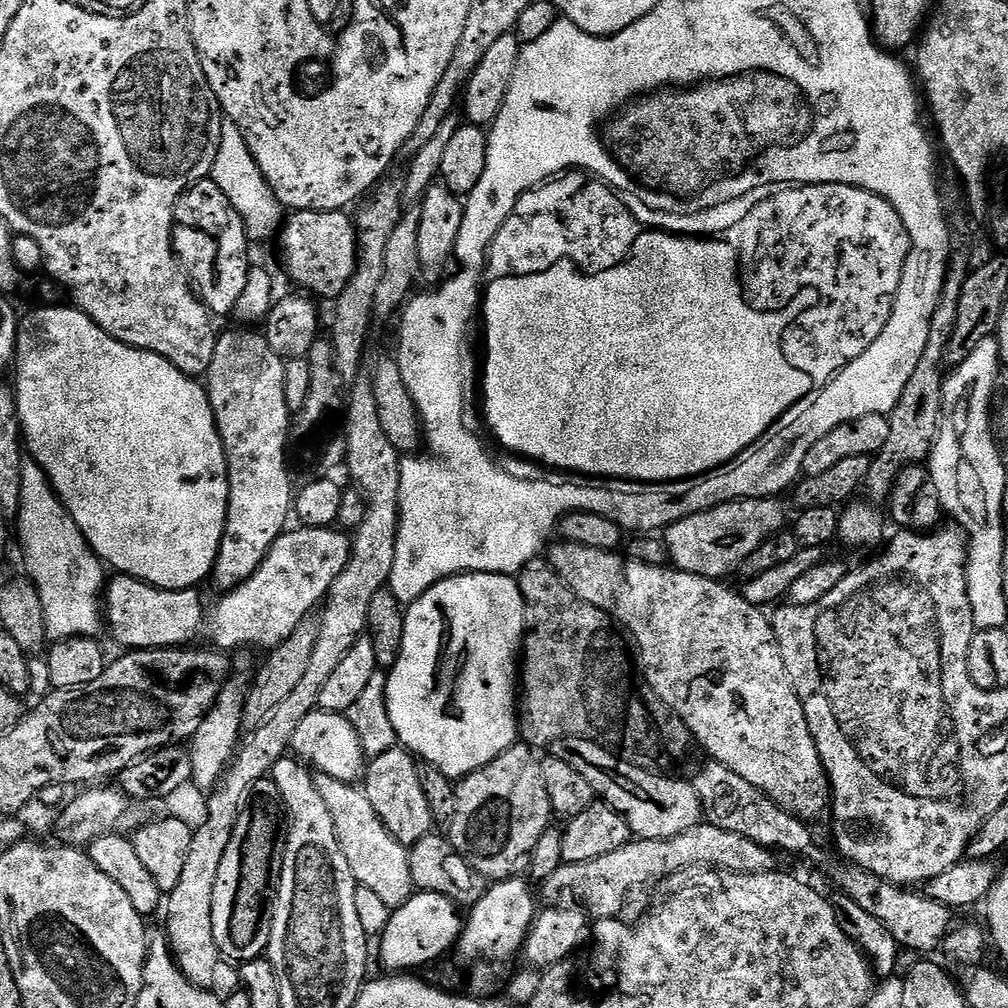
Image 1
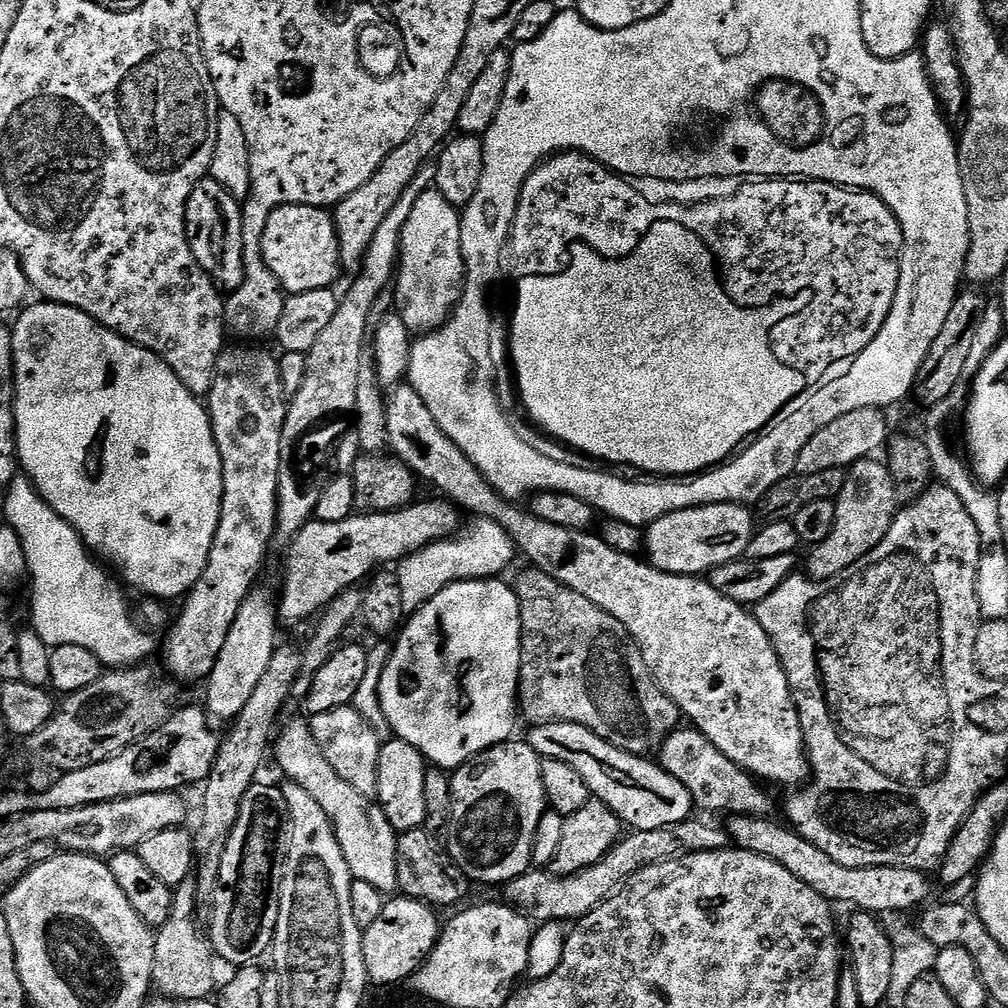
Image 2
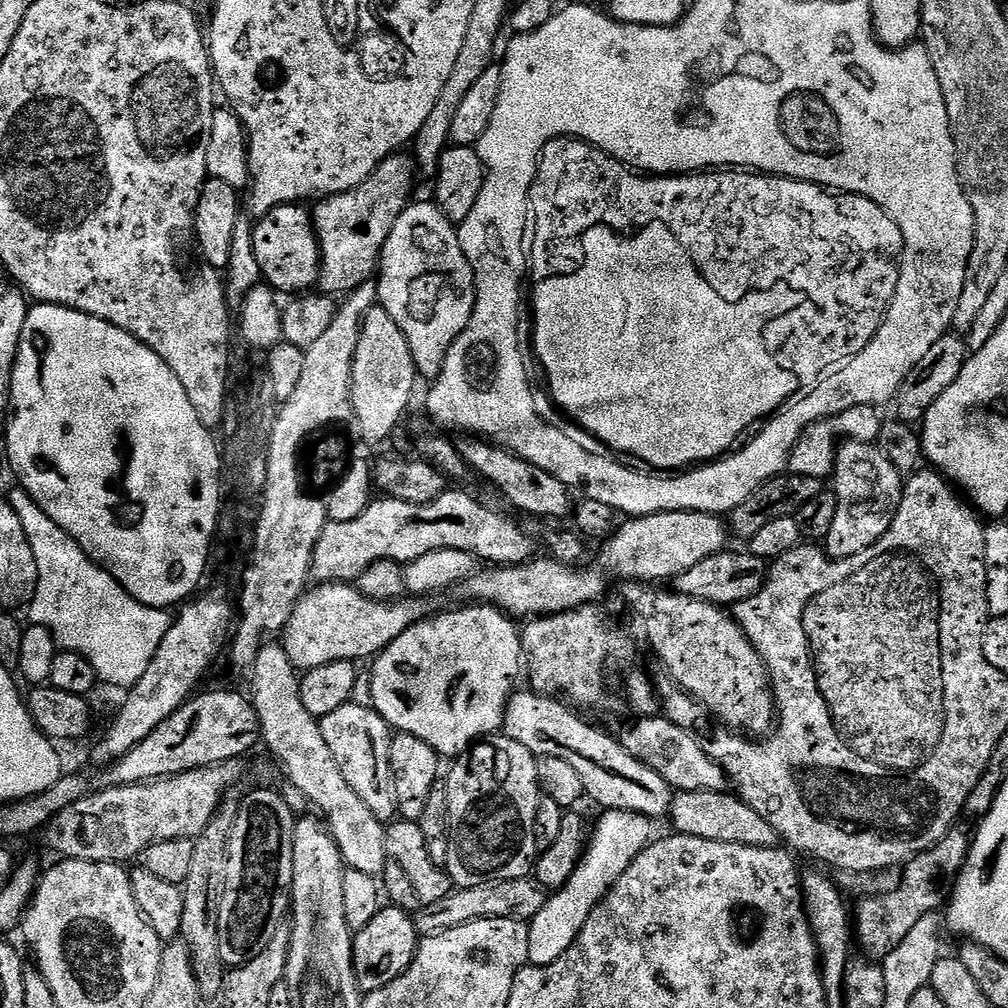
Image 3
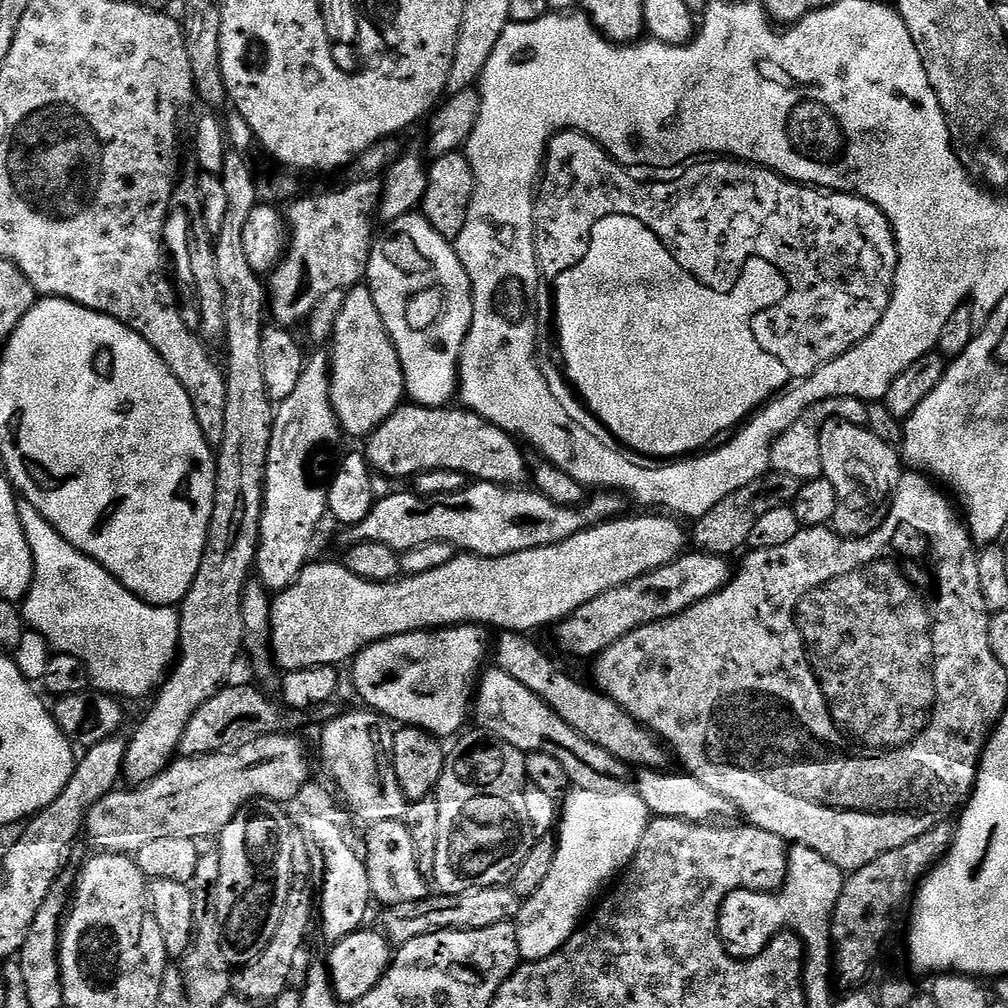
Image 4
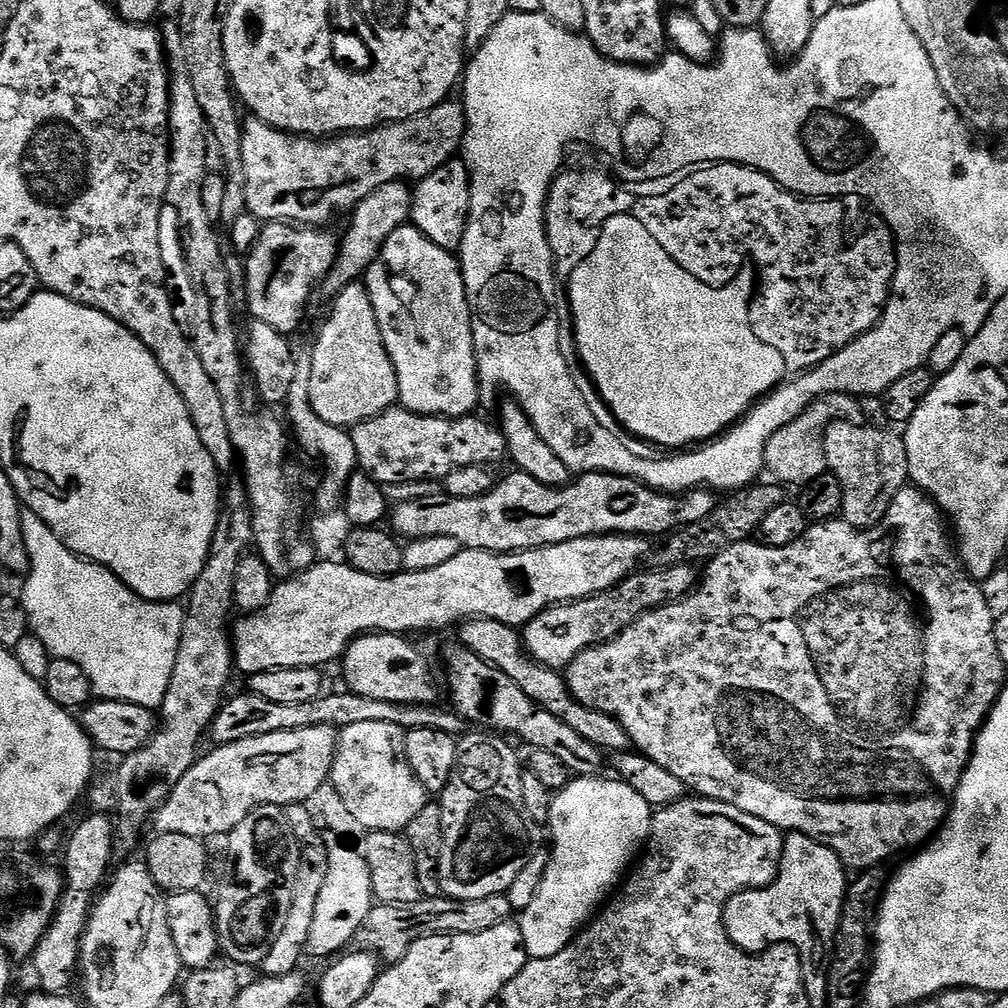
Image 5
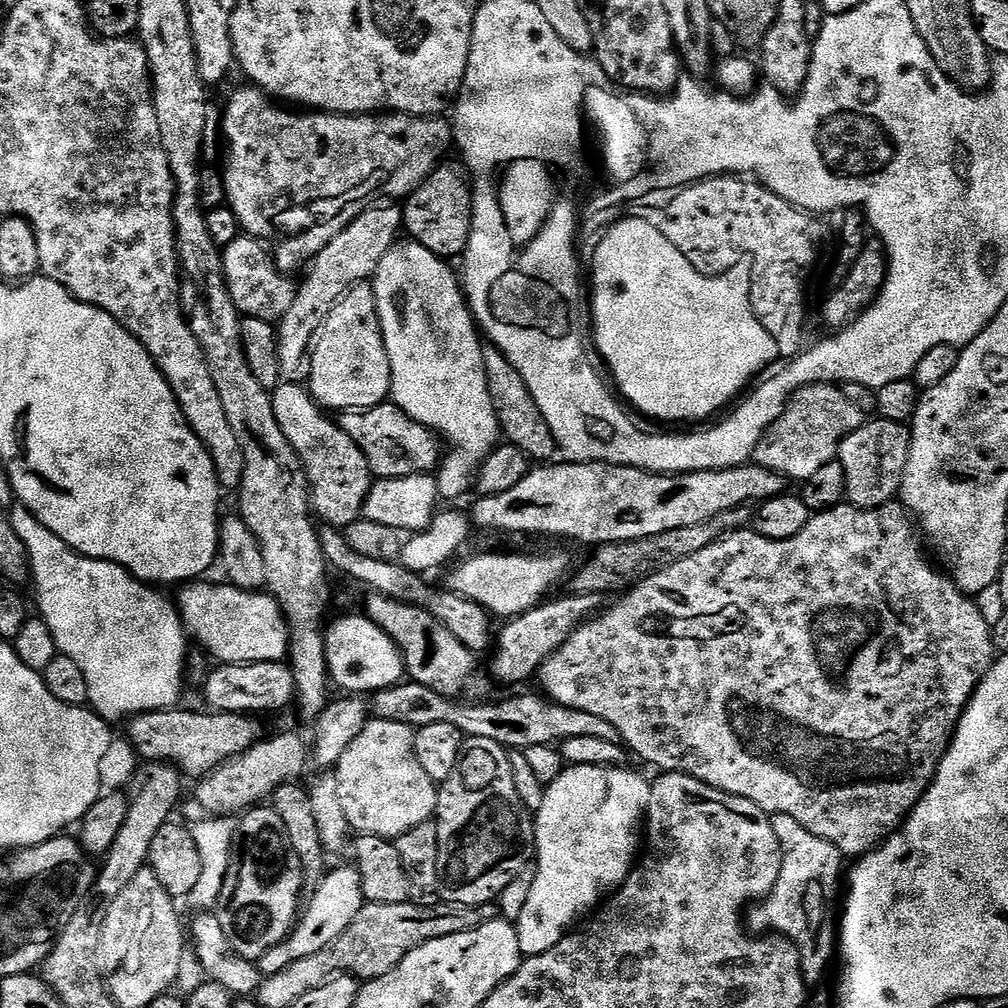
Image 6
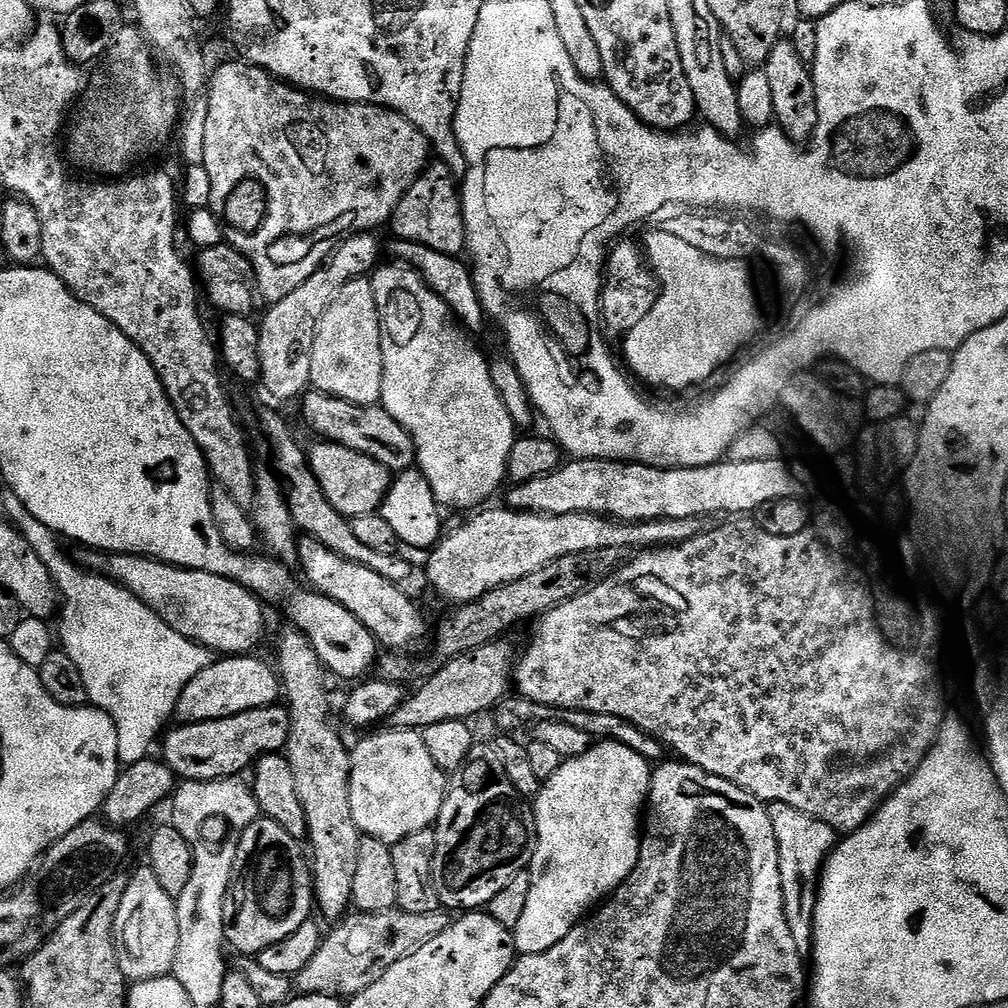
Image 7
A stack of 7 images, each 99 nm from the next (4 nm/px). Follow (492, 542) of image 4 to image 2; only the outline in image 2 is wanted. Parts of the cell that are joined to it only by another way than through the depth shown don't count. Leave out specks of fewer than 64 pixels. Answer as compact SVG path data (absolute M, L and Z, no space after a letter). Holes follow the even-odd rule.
M436 499L440 500L432 500L429 504L413 502L396 511L353 514L342 522L322 522L315 518L309 520L308 525L286 548L288 557L284 560L284 589L278 592L279 619L311 621L324 611L335 596L355 589L359 580L367 581L381 566L392 566L395 560L397 563L403 561L405 556L417 555L423 548L435 544L437 540L453 539L461 531L461 509L447 499Z

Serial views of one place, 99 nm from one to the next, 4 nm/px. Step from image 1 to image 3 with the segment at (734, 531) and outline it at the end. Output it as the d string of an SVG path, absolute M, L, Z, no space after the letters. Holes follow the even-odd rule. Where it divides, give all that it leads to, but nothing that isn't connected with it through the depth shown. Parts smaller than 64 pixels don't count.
M663 512L653 516L628 518L617 527L611 536L599 545L600 562L612 576L622 576L626 582L656 582L652 580L675 581L677 576L686 574L693 566L698 566L702 558L718 554L729 547L727 525L719 515L710 512Z

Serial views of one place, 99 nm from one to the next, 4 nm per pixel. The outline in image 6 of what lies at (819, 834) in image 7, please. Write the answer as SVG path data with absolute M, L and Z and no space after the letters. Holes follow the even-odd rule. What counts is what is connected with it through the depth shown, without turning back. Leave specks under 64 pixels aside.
M772 816L771 821L780 843L778 882L770 895L747 909L746 928L752 934L786 937L800 955L800 969L804 972L805 985L812 986L827 974L828 963L832 956L834 960L838 948L836 919L846 857L838 850L838 846L834 846L834 842L826 842L826 838L810 834L810 830L806 830L802 822L794 822L794 818Z

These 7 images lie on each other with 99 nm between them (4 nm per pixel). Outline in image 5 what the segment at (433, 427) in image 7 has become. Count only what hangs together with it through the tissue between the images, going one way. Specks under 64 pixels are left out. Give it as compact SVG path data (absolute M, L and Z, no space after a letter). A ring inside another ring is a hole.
M406 223L401 228L396 228L390 238L382 246L378 258L368 267L366 273L366 283L370 302L374 302L374 314L378 318L378 326L382 334L382 342L392 359L392 365L398 378L399 403L410 409L411 412L420 412L424 416L466 416L477 411L476 403L481 403L480 377L476 375L476 347L474 346L474 334L472 333L472 322L474 319L474 309L466 294L464 285L464 275L460 269L460 261L449 249L438 246L429 236L421 232L419 228L411 223Z

